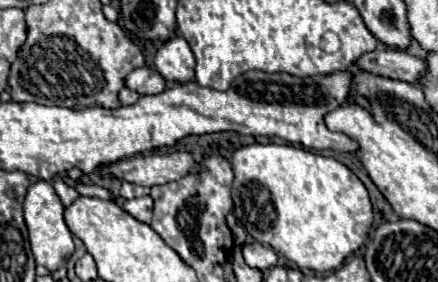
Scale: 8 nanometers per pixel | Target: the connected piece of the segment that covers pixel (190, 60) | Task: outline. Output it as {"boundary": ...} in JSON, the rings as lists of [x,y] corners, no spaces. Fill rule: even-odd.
{"boundary":[[[174,36],[164,42],[156,52],[156,70],[168,82],[190,82],[194,80],[194,54],[182,36]]]}

